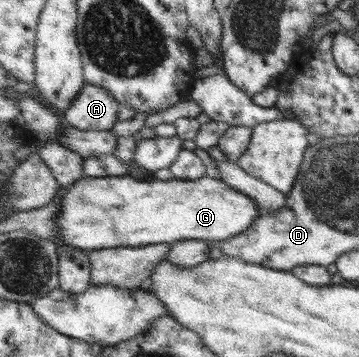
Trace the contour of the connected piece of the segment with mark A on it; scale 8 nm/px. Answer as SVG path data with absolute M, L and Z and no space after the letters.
M85 82L80 96L62 115L65 123L81 130L113 131L121 103L110 90Z

